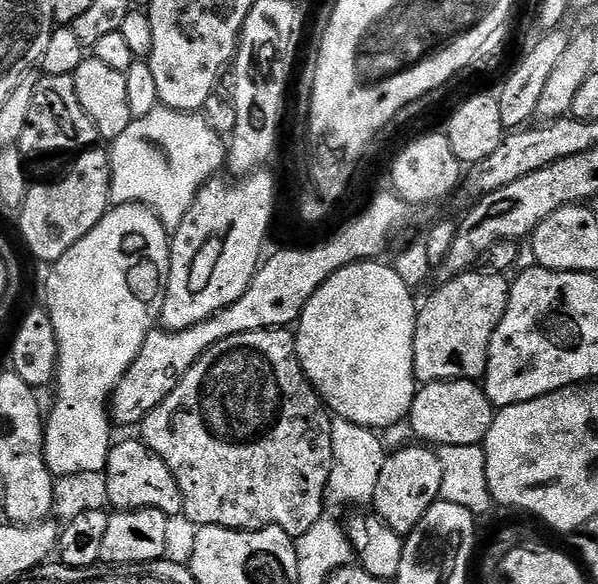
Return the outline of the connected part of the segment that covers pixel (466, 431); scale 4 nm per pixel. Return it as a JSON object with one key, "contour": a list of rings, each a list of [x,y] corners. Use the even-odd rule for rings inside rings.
{"contour":[[[449,379],[422,384],[416,390],[411,406],[409,424],[416,440],[436,448],[453,445],[480,445],[492,421],[497,408],[491,404],[482,386],[473,379]]]}

